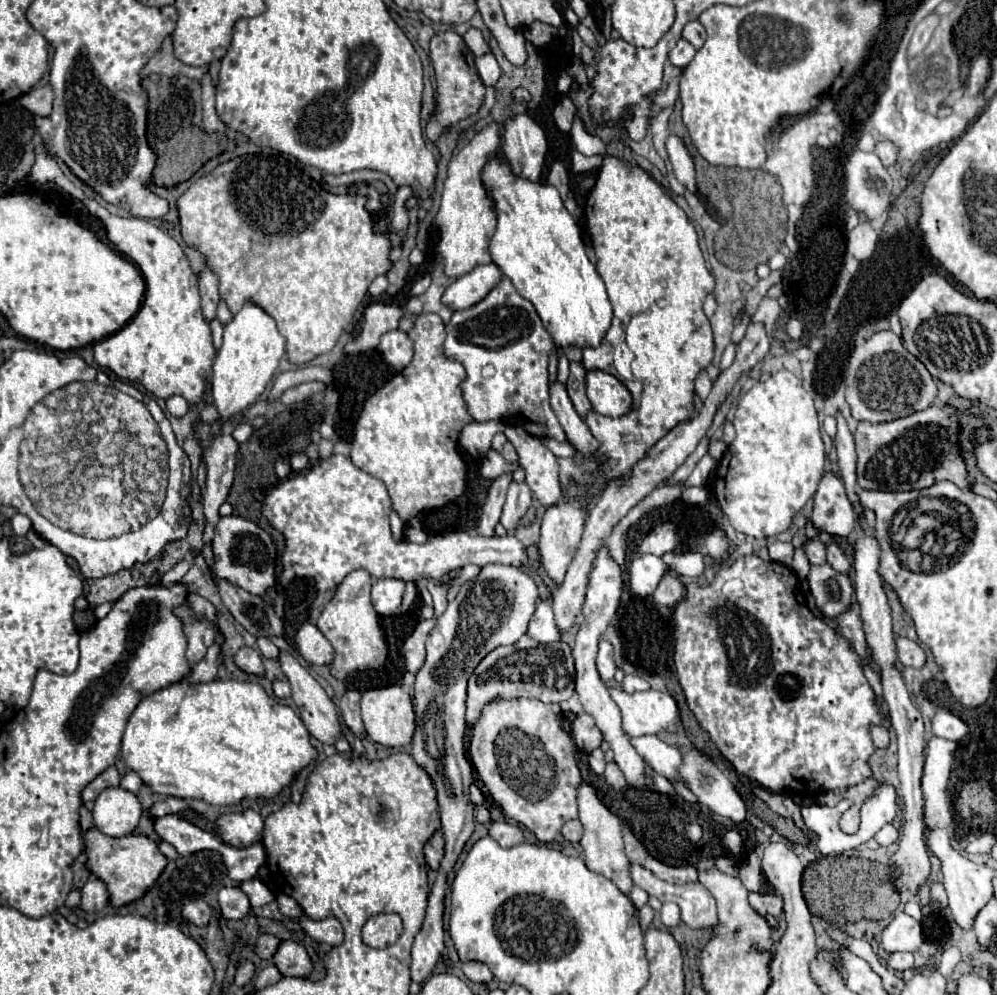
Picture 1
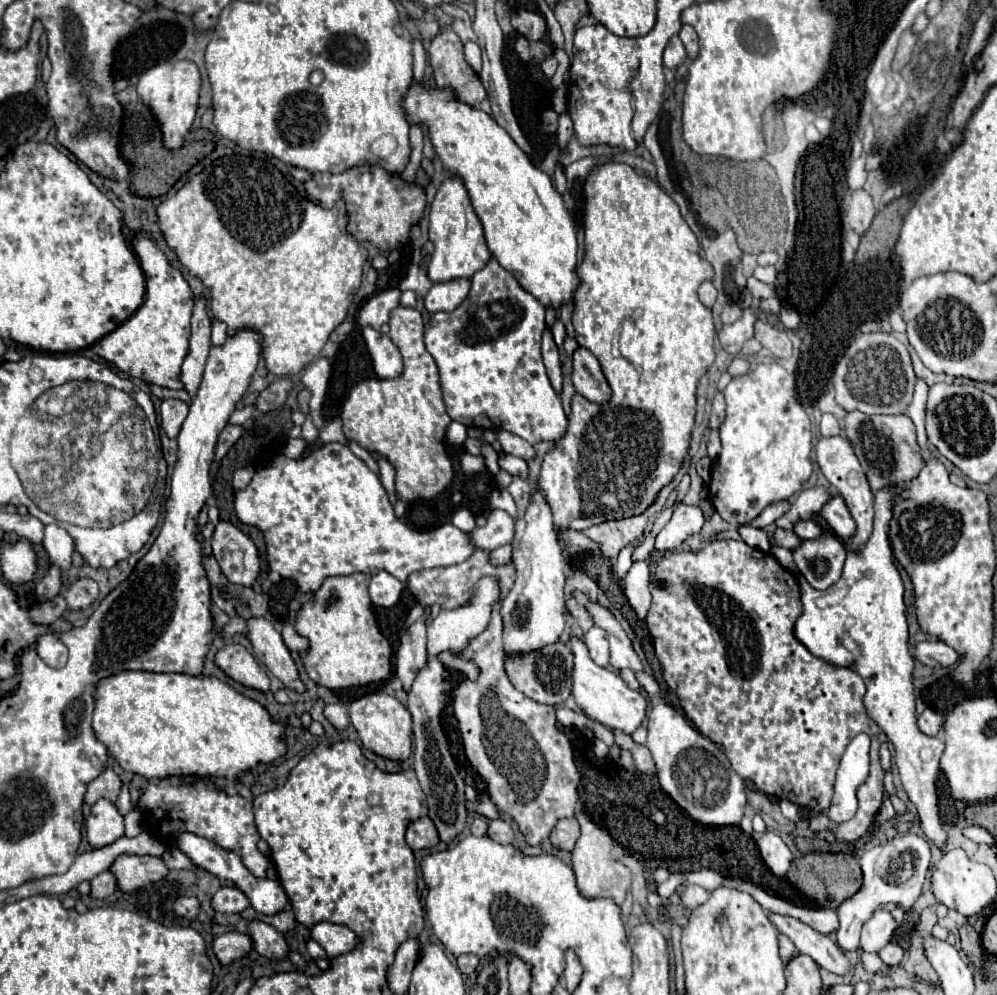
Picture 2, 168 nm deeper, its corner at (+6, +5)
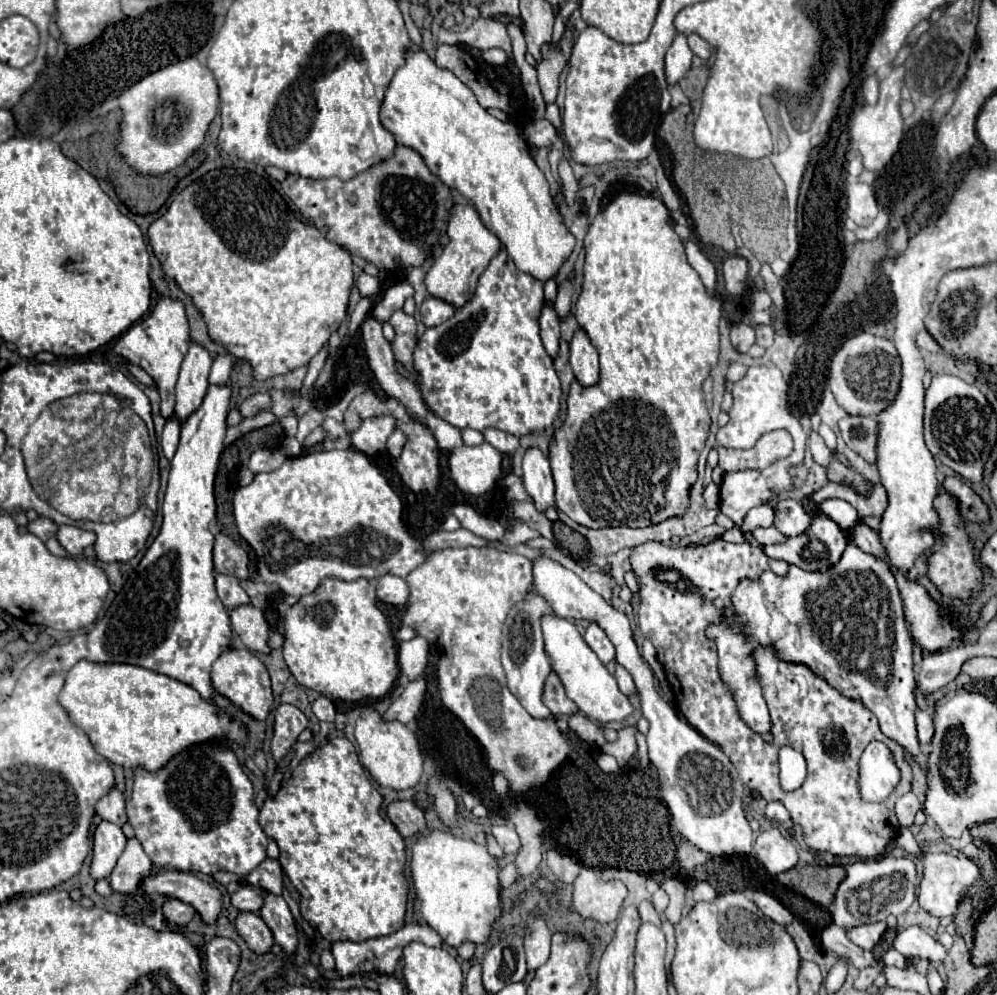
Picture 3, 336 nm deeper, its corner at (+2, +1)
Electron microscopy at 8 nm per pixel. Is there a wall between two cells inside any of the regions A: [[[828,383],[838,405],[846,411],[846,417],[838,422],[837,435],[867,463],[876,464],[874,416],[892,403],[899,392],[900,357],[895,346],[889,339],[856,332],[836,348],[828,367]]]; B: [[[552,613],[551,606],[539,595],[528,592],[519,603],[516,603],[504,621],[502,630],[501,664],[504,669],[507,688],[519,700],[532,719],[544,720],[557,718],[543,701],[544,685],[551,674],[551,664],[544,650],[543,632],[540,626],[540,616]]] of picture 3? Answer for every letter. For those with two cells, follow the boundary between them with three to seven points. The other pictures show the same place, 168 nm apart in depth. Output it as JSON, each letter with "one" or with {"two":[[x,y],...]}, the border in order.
{"A":{"two":[[846,414],[860,415],[873,417]]},"B":"one"}

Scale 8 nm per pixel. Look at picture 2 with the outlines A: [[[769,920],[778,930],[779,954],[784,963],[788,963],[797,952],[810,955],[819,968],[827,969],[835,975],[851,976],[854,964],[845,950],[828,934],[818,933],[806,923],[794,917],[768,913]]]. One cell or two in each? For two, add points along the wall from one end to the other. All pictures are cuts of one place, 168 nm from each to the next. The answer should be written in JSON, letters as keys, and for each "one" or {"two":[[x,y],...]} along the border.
{"A":{"two":[[778,932],[782,932],[798,951]]}}

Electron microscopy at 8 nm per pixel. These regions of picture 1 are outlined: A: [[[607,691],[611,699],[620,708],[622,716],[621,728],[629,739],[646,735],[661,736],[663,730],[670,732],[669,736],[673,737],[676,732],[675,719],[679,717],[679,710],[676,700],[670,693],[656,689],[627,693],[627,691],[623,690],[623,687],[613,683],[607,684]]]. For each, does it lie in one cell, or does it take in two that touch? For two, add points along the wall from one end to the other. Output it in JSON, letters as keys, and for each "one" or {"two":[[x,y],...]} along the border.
{"A":"one"}

